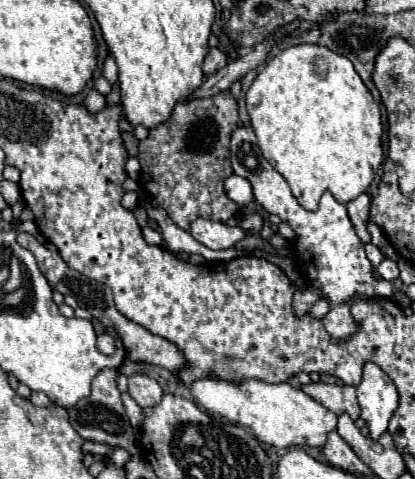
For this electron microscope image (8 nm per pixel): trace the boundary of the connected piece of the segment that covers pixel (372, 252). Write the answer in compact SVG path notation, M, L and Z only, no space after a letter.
M365 244L365 252L367 252L367 258L369 258L371 264L373 264L373 276L375 276L377 280L381 280L381 274L377 272L377 266L379 266L379 262L383 260L383 254L379 252L379 248L377 248L375 244Z

